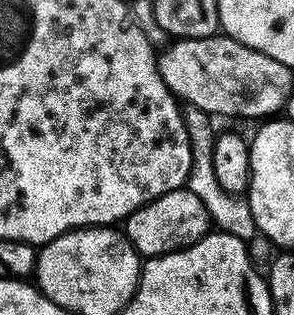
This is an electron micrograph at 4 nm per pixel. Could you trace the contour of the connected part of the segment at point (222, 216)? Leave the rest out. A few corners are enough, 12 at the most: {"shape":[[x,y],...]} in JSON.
{"shape":[[182,109],[192,165],[186,184],[209,220],[244,242],[257,238],[245,198],[214,174],[213,118]]}

